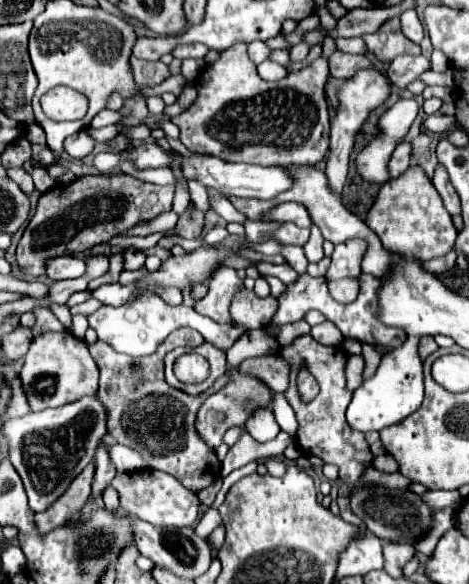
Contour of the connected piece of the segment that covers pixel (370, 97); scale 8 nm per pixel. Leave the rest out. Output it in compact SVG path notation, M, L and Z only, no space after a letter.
M359 70L353 78L345 80L343 86L339 88L339 92L337 92L339 106L337 106L335 116L331 120L331 148L329 148L327 170L325 170L325 174L329 178L329 184L333 186L333 190L337 190L337 194L341 192L341 188L345 184L349 154L353 150L357 132L361 130L361 126L369 118L369 114L389 100L389 94L391 94L391 82L375 70Z

